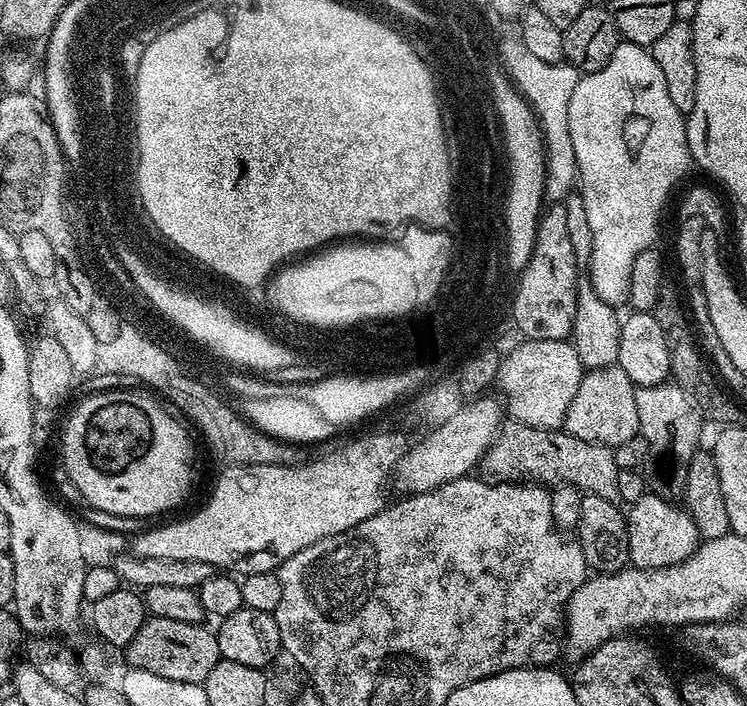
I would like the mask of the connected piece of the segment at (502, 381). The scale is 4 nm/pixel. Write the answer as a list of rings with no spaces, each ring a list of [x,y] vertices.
[[[521,339],[516,347],[500,361],[500,371],[495,383],[504,391],[503,403],[513,421],[529,424],[535,428],[560,428],[566,410],[578,394],[586,369],[581,364],[576,348],[567,339],[530,340]]]

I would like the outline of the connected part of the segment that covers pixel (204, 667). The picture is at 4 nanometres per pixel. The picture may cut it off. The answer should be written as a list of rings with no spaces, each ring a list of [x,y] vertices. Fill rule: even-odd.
[[[153,617],[145,621],[130,645],[135,667],[156,671],[160,676],[172,681],[185,681],[201,685],[219,659],[220,644],[217,635],[197,624],[183,624],[174,619]]]

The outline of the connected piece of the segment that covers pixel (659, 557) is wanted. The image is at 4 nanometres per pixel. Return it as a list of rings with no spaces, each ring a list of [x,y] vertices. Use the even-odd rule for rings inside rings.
[[[645,494],[626,512],[628,522],[628,559],[638,568],[669,568],[689,560],[702,543],[687,507],[671,504],[660,496]]]

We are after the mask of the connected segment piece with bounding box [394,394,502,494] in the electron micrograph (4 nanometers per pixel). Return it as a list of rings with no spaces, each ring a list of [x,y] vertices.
[[[484,394],[479,398],[467,401],[461,414],[455,415],[423,443],[415,443],[415,451],[403,459],[394,469],[394,484],[408,494],[429,492],[451,480],[469,475],[479,465],[484,451],[491,446],[502,428],[502,404],[499,399],[491,400],[490,395]]]

